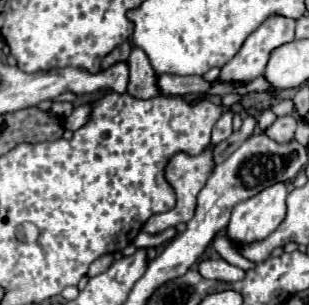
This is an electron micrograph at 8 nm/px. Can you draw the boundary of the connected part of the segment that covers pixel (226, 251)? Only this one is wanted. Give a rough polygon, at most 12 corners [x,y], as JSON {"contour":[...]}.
{"contour":[[215,235],[213,247],[227,263],[245,271],[255,267],[231,247],[225,235]]}

